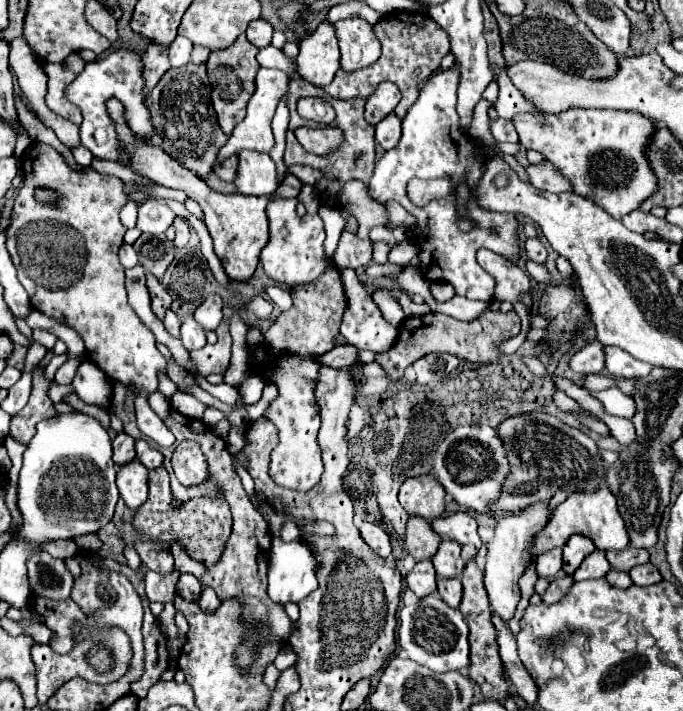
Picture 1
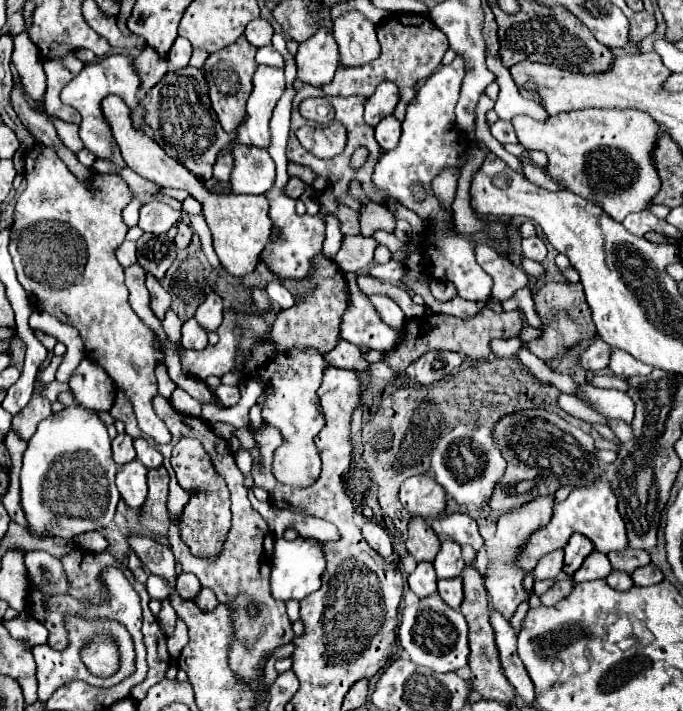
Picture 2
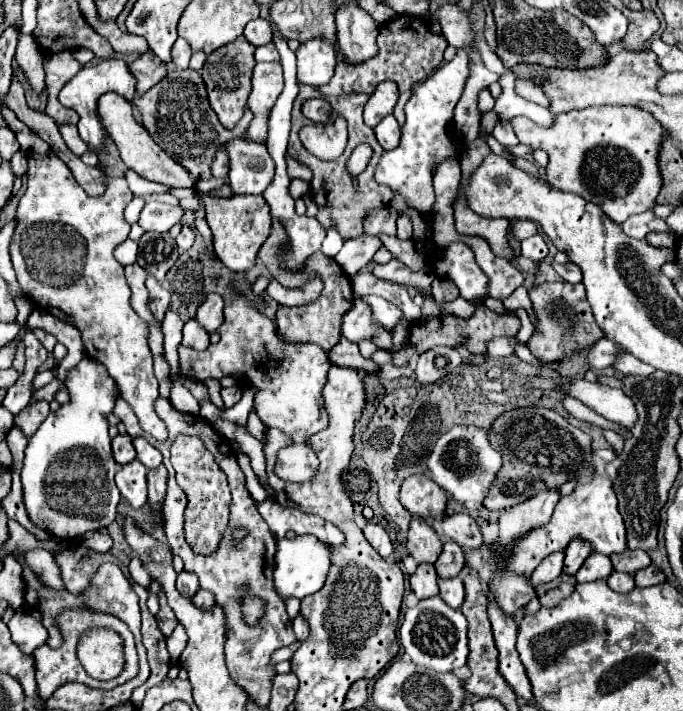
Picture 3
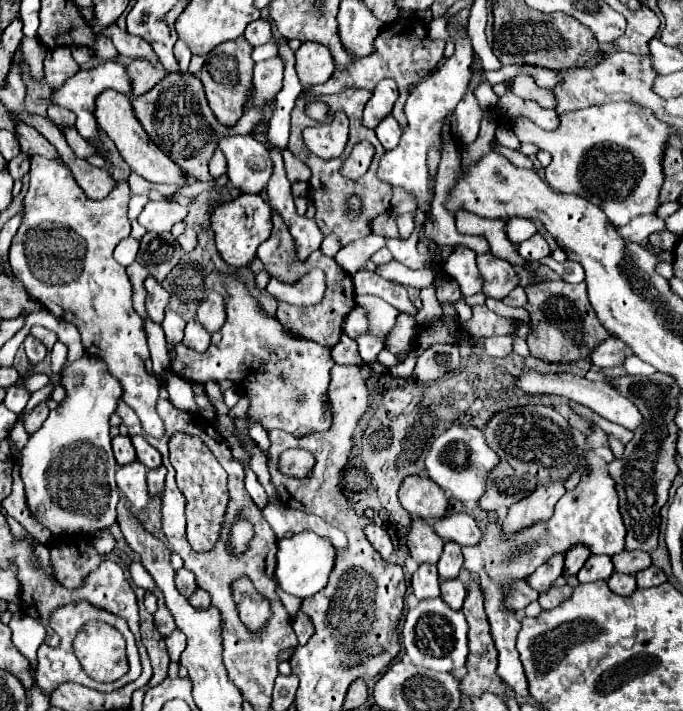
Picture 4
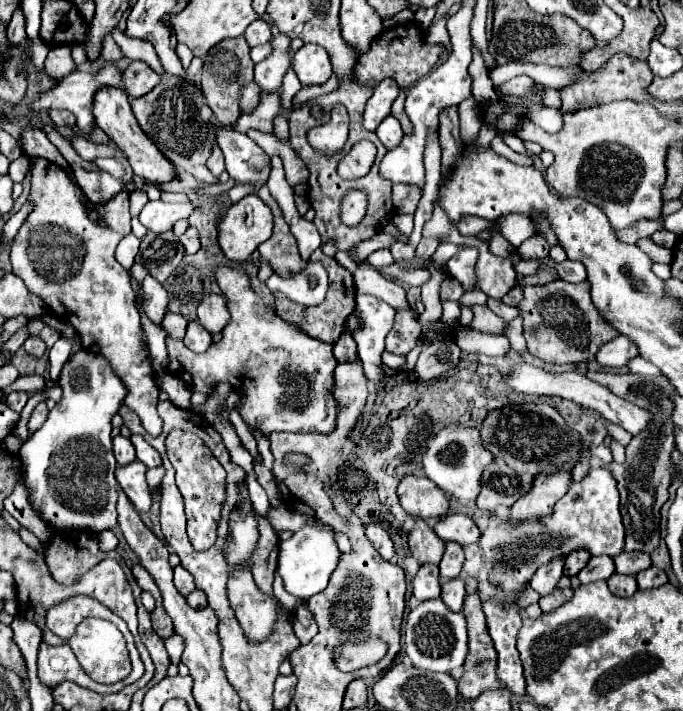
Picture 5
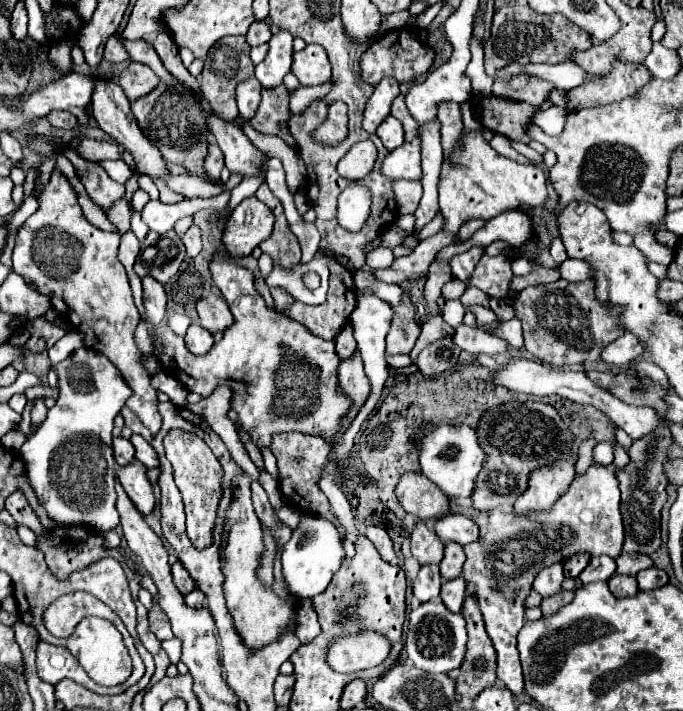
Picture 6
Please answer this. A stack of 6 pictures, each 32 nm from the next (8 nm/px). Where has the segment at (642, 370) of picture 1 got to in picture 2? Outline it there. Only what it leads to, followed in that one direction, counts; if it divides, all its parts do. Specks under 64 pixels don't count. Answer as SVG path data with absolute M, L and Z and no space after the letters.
M612 350L612 360L610 360L610 368L616 376L620 378L628 378L628 376L648 376L654 368L636 360L634 356L630 356L624 350Z

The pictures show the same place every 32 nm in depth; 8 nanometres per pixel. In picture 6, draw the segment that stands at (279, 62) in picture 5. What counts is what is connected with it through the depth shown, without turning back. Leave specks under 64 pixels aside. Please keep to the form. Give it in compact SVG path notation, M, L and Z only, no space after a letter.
M286 30L276 32L270 40L268 40L268 54L266 58L256 66L256 78L260 80L260 84L264 88L274 88L278 84L282 84L284 76L290 72L292 66L292 40L294 36Z

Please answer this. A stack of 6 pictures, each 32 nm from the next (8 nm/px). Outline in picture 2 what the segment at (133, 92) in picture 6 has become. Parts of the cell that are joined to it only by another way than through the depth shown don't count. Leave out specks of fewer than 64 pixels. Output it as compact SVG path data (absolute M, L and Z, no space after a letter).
M148 46L144 48L144 52L136 56L134 68L136 68L136 74L140 76L140 90L148 92L168 72L168 62L160 60L160 56L156 56L156 52L152 52L152 48Z

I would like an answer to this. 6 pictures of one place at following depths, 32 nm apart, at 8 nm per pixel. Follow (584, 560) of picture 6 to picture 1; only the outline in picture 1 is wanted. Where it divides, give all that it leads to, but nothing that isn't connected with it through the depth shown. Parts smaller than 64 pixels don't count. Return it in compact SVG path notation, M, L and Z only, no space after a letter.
M580 534L572 536L572 538L568 540L568 544L564 546L564 566L562 566L562 570L564 570L568 576L572 576L572 574L576 572L576 568L582 564L582 560L584 560L592 550L594 550L592 540L588 540L586 536L580 536Z

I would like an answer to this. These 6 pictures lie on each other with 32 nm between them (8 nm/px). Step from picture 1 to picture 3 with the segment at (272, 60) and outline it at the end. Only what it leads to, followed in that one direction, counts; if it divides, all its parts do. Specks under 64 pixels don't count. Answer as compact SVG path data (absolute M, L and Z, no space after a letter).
M270 42L270 44L266 44L266 46L256 48L256 52L254 52L254 60L256 60L256 62L266 62L266 60L280 60L280 58L278 58L278 50L276 50L276 46Z

